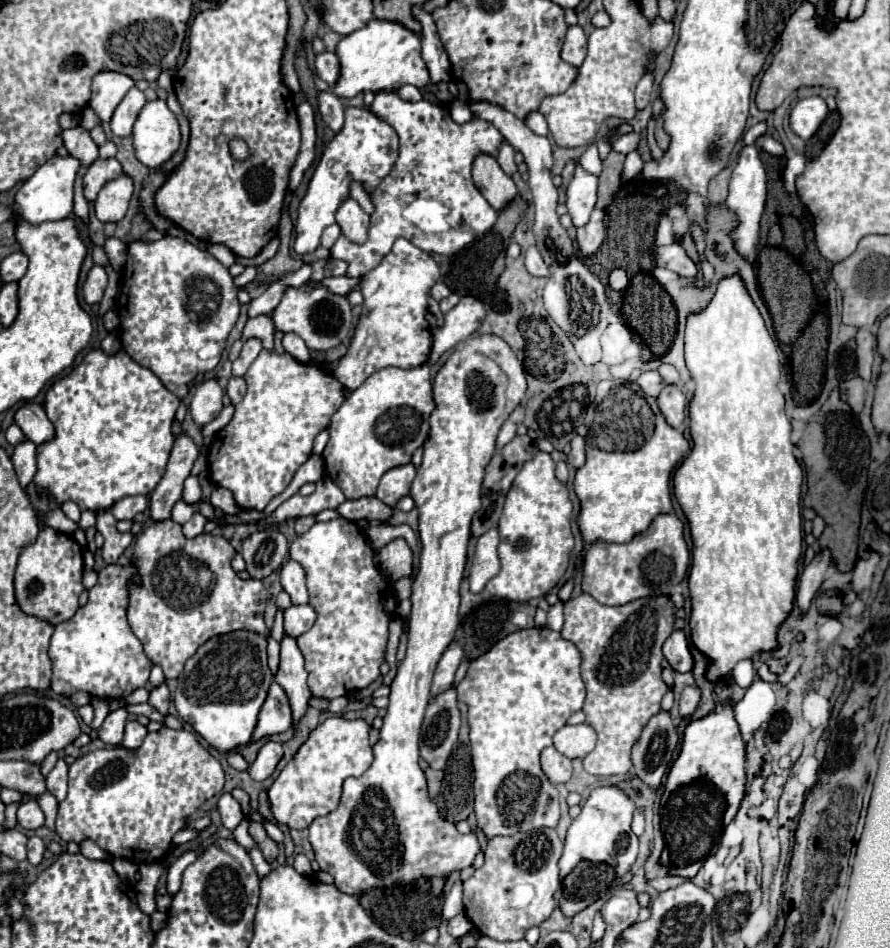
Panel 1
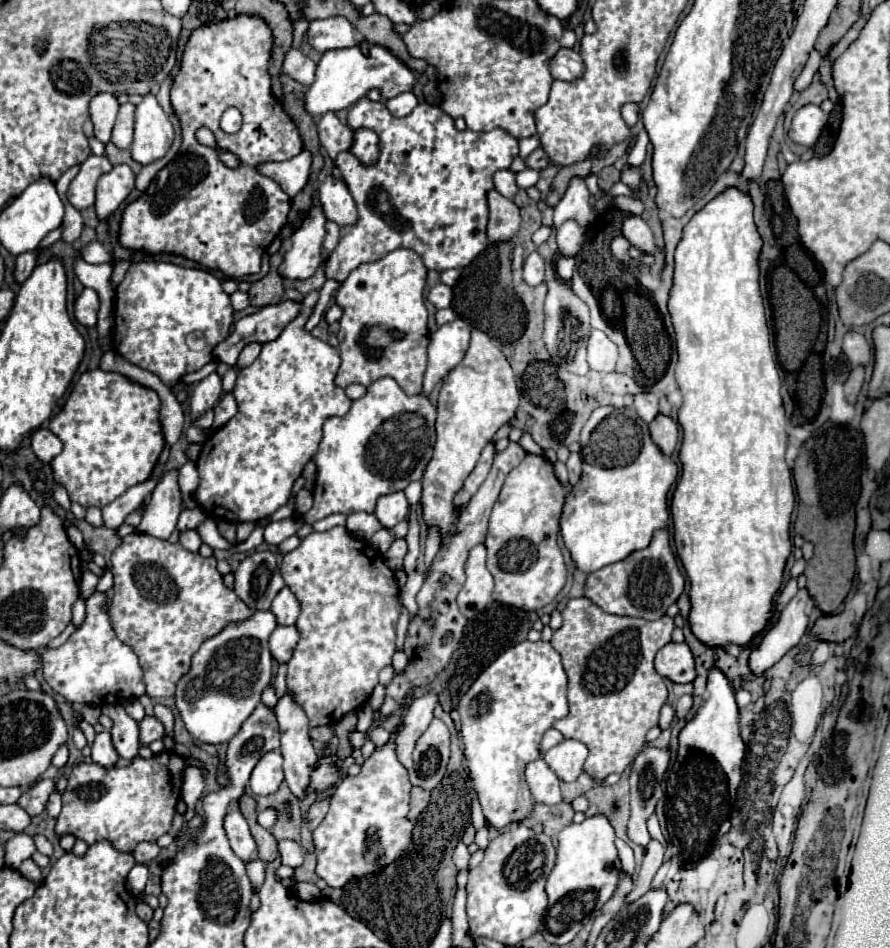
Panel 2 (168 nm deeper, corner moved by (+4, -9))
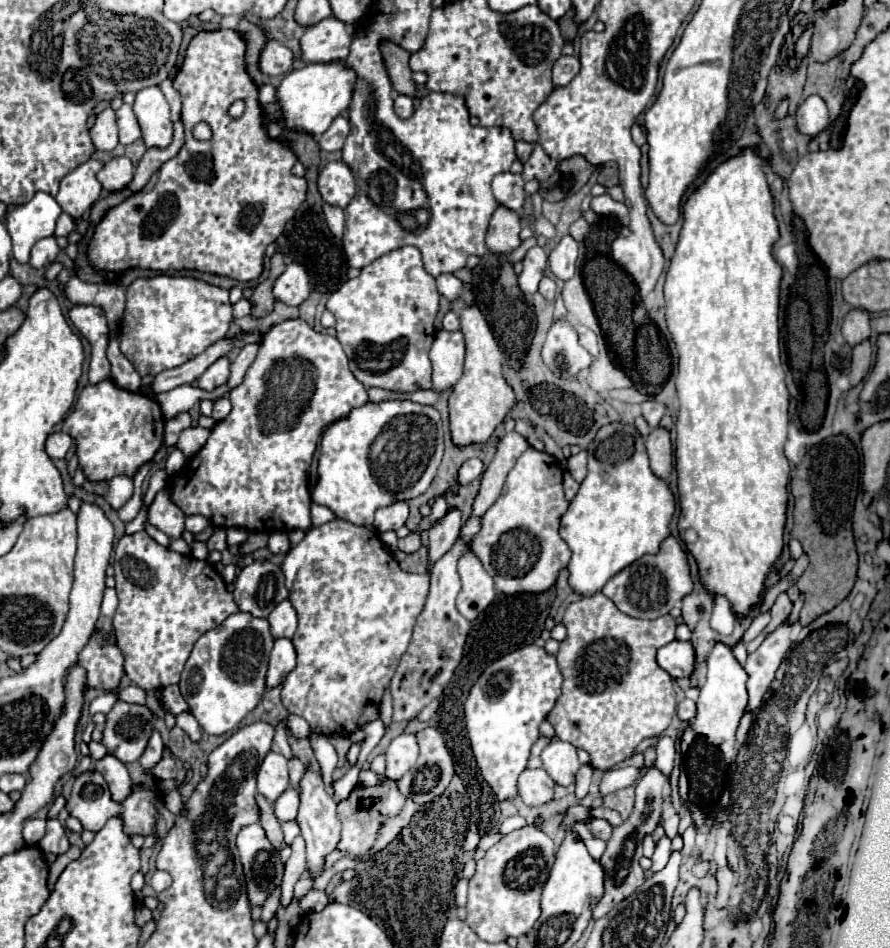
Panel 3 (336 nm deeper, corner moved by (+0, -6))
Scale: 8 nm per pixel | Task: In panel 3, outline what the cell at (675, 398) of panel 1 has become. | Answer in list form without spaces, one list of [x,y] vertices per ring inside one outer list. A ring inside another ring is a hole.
[[[662,426],[654,428],[646,438],[646,450],[650,456],[650,468],[656,476],[668,478],[672,472],[672,444],[670,432]]]

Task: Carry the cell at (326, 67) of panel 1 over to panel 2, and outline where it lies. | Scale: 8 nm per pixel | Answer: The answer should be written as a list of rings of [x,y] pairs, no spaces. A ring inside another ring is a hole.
[[[290,49],[284,55],[284,63],[282,63],[282,73],[292,77],[294,81],[302,83],[302,85],[310,85],[314,81],[314,73],[316,73],[316,63],[310,61],[306,55],[302,55],[298,49]]]

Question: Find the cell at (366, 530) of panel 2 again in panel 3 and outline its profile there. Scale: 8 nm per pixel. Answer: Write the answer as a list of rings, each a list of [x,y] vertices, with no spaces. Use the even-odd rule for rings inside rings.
[[[312,502],[312,520],[314,520],[314,526],[320,526],[320,524],[326,524],[326,522],[332,522],[332,520],[336,520],[336,518],[338,518],[338,516],[336,516],[330,508]]]

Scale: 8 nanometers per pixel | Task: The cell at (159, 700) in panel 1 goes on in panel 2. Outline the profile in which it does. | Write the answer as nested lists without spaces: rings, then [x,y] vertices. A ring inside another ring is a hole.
[[[144,717],[140,721],[140,743],[150,745],[156,739],[164,737],[164,727],[156,717]]]

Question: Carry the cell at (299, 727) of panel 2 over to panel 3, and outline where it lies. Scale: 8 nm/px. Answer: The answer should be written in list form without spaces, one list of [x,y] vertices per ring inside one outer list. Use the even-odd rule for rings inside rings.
[[[306,768],[304,776],[300,778],[298,790],[300,790],[298,824],[300,824],[300,830],[302,830],[302,838],[306,840],[306,860],[308,860],[310,876],[316,878],[322,872],[324,856],[330,854],[340,840],[340,824],[338,824],[338,818],[336,818],[336,802],[326,794],[320,772],[316,772],[312,768]]]

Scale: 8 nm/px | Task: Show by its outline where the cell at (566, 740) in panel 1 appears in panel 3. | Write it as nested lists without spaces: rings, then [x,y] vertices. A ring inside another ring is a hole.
[[[554,740],[542,750],[542,766],[550,774],[550,778],[560,786],[574,784],[576,772],[580,768],[578,752],[570,742]]]

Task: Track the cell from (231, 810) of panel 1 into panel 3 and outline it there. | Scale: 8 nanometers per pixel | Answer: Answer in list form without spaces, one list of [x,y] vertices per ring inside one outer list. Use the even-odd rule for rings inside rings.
[[[258,822],[248,824],[240,830],[236,846],[244,864],[250,904],[262,906],[266,896],[280,884],[284,872],[280,854],[272,854],[272,844]]]

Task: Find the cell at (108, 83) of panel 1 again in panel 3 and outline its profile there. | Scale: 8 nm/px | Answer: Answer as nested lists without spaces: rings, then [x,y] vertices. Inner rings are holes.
[[[112,106],[102,110],[96,116],[96,124],[90,130],[92,142],[98,150],[112,150],[118,144],[118,126],[116,126],[116,112]]]

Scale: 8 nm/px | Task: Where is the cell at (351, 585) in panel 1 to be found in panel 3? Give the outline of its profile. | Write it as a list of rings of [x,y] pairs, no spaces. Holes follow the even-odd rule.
[[[346,520],[326,522],[312,528],[282,562],[290,602],[298,612],[298,630],[292,644],[298,654],[296,668],[282,682],[282,704],[302,716],[316,734],[352,734],[378,716],[384,688],[408,648],[416,616],[424,608],[428,574],[402,572],[394,556],[382,546],[372,528],[354,526]]]

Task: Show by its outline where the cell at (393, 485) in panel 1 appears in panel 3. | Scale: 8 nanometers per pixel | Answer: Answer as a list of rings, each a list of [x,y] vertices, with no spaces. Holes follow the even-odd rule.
[[[394,502],[390,506],[378,508],[376,512],[376,520],[374,520],[374,530],[376,532],[386,532],[386,530],[398,530],[400,526],[404,526],[408,518],[408,504],[402,502]]]

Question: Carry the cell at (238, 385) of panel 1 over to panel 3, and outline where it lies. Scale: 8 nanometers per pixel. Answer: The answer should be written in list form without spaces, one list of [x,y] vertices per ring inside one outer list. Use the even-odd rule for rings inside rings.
[[[218,398],[218,400],[214,402],[214,412],[212,412],[212,418],[214,418],[216,422],[220,422],[220,420],[224,420],[224,418],[230,414],[230,410],[232,410],[230,400],[228,400],[228,398]]]

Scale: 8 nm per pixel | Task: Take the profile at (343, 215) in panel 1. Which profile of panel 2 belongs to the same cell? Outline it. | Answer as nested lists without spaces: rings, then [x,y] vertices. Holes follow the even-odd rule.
[[[328,175],[318,185],[318,199],[322,203],[326,219],[338,223],[340,227],[356,223],[356,205],[354,199],[346,187],[346,183],[334,175]]]

